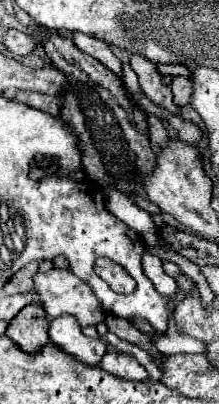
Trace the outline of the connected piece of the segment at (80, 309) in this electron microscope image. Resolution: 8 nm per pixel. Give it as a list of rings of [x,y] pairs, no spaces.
[[[50,270],[34,276],[34,288],[50,320],[72,314],[82,328],[98,326],[104,322],[104,310],[92,290],[78,280],[72,272]]]

